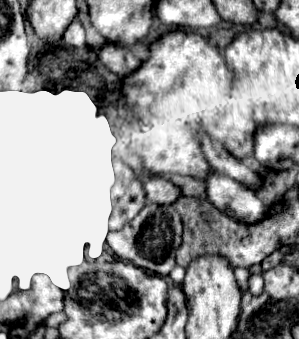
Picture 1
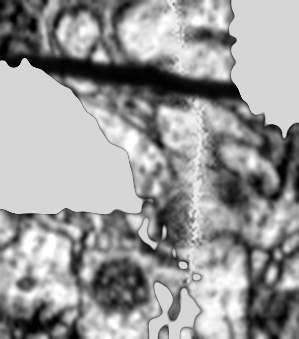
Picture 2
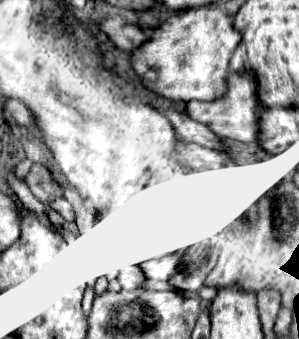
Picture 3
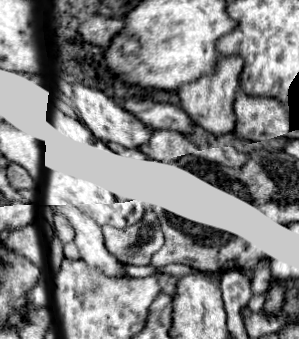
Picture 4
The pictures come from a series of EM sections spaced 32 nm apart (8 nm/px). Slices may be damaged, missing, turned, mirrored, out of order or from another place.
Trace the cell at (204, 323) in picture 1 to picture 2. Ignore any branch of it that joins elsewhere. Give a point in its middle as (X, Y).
(218, 307)

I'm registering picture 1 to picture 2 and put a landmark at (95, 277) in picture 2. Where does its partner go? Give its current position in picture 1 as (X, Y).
(80, 285)

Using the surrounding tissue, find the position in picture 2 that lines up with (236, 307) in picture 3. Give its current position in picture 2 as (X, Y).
(225, 263)

